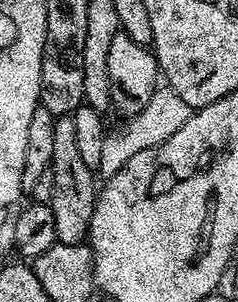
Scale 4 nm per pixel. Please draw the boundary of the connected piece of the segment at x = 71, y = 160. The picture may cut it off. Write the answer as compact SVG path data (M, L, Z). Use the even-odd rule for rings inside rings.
M70 116L56 117L50 171L53 176L53 192L49 205L53 212L55 241L78 246L87 238L87 229L91 223L91 209L94 208L97 197L97 178L85 164L85 160L81 160L81 152L77 149L77 136Z

